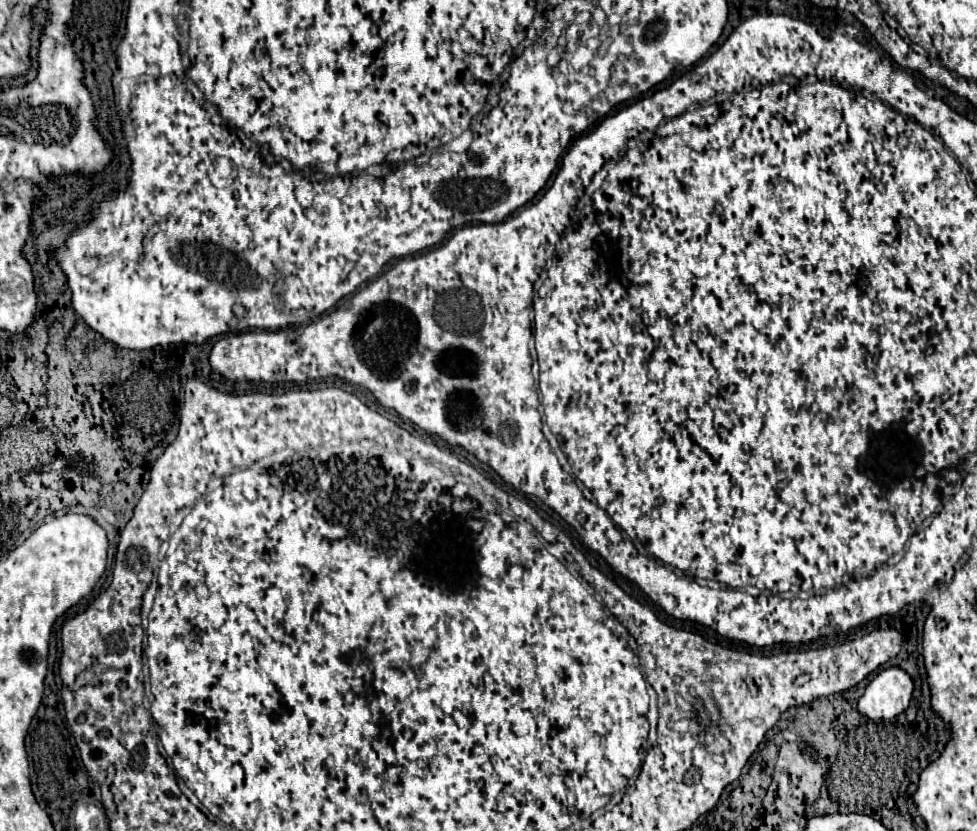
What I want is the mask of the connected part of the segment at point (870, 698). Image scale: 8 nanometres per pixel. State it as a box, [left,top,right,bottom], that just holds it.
[858,667,914,719]

